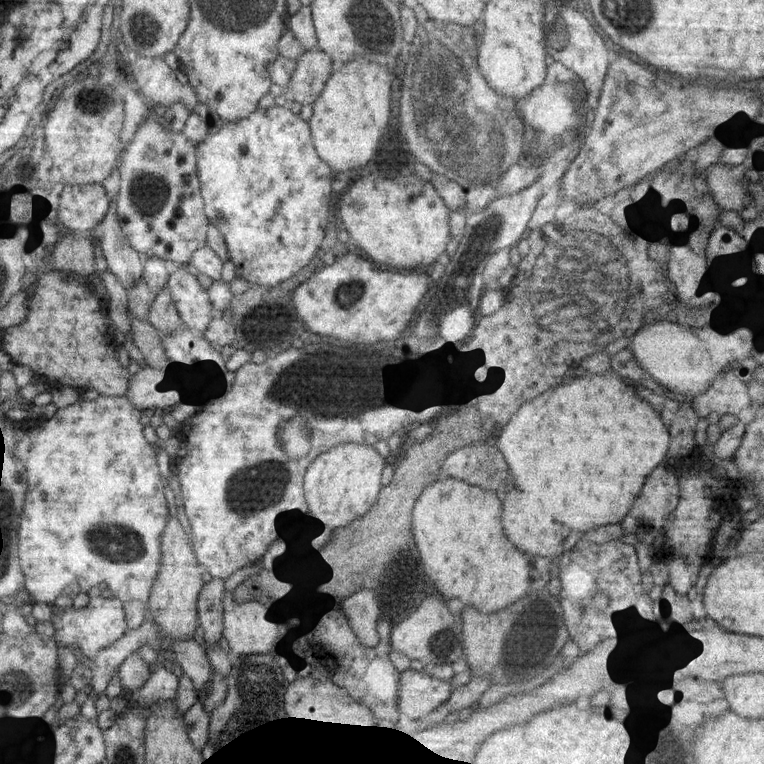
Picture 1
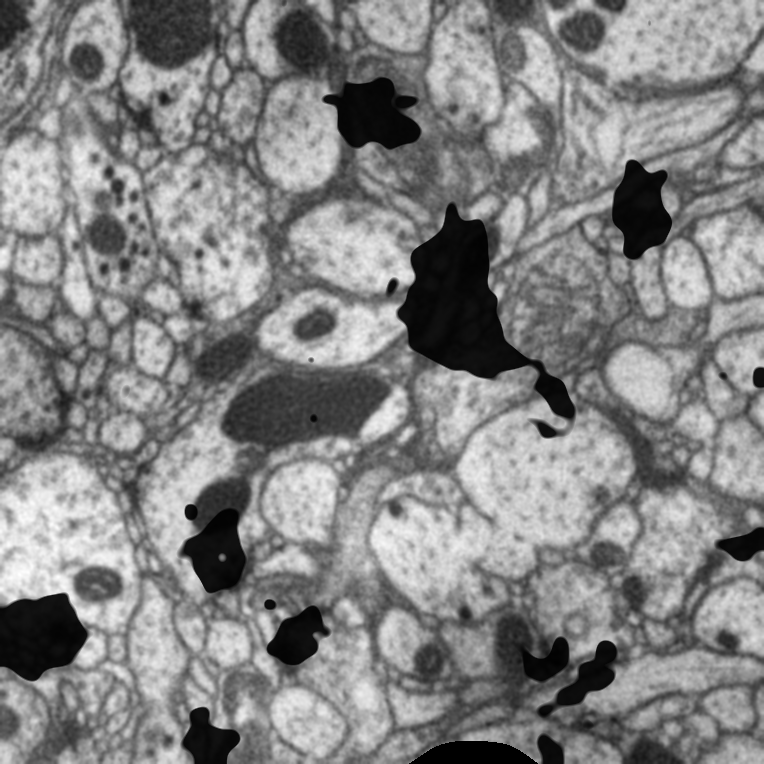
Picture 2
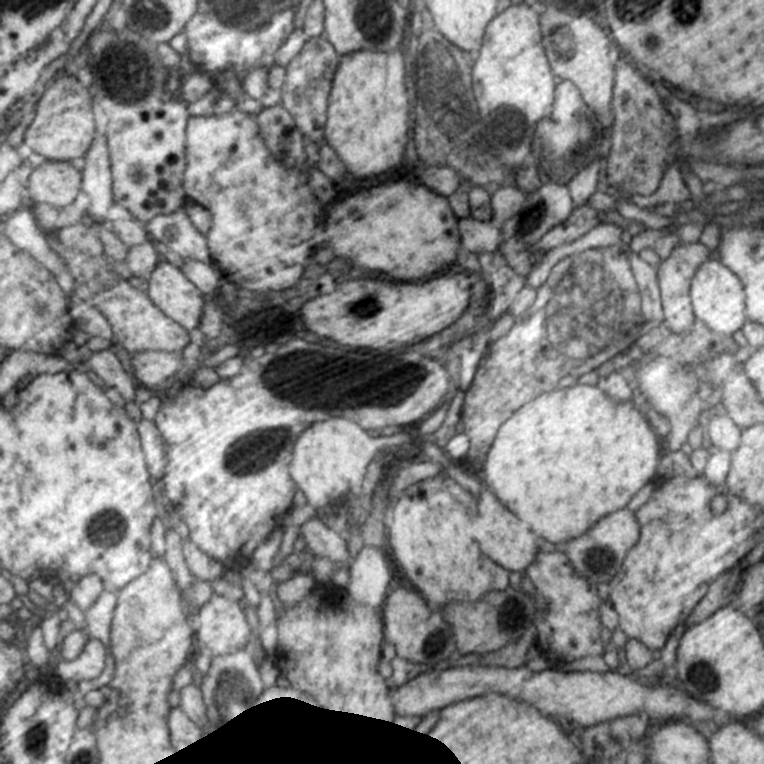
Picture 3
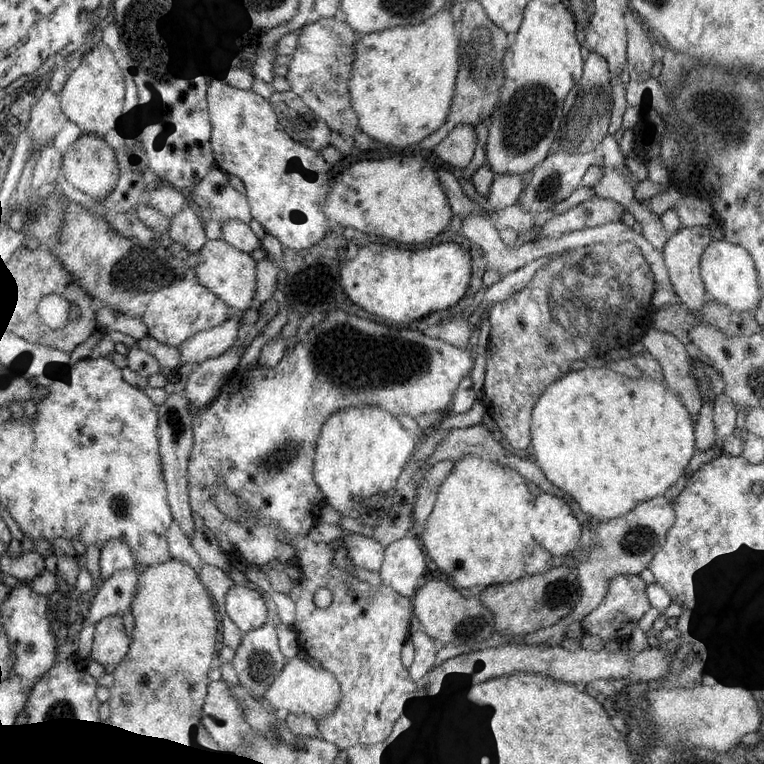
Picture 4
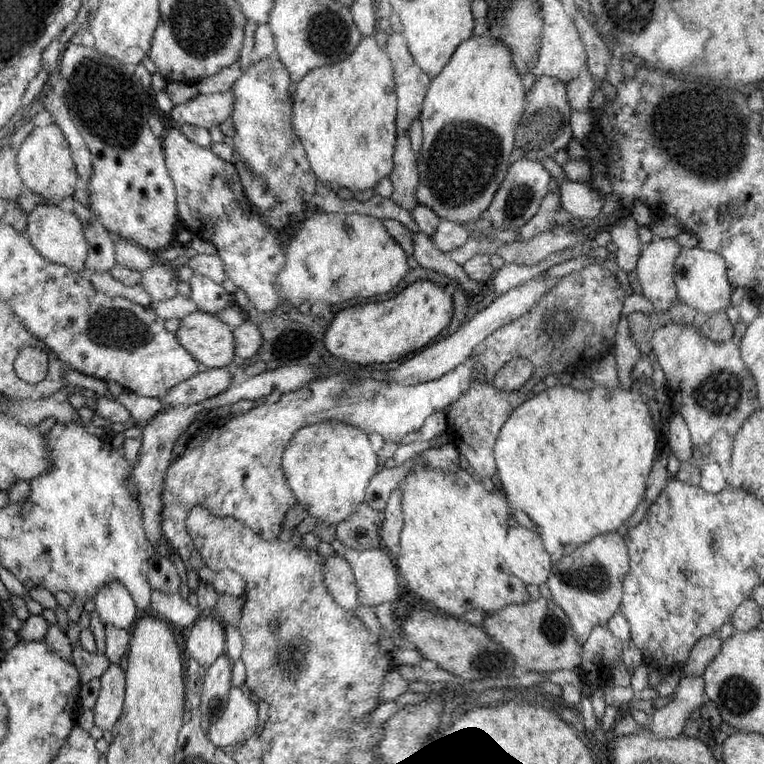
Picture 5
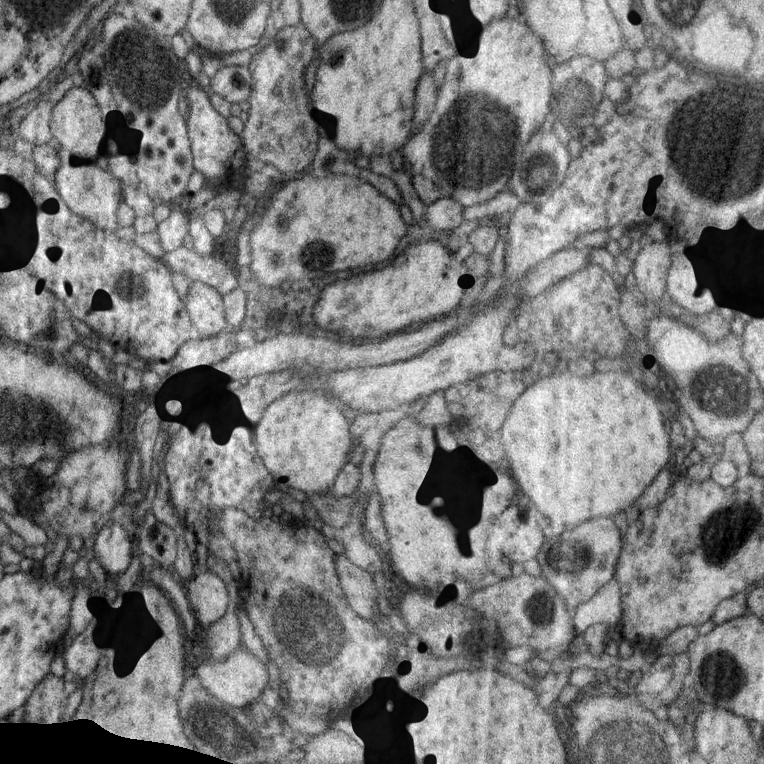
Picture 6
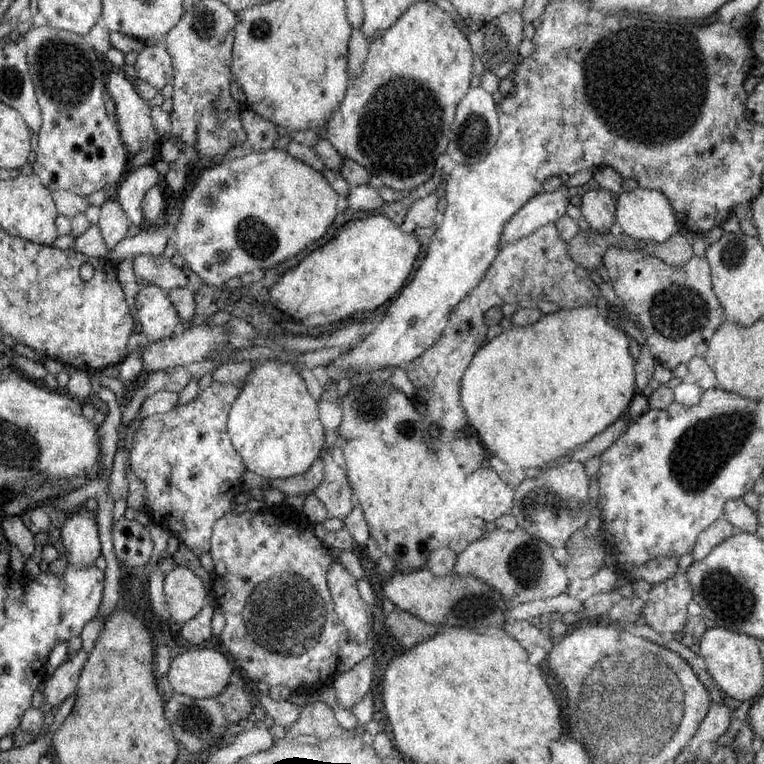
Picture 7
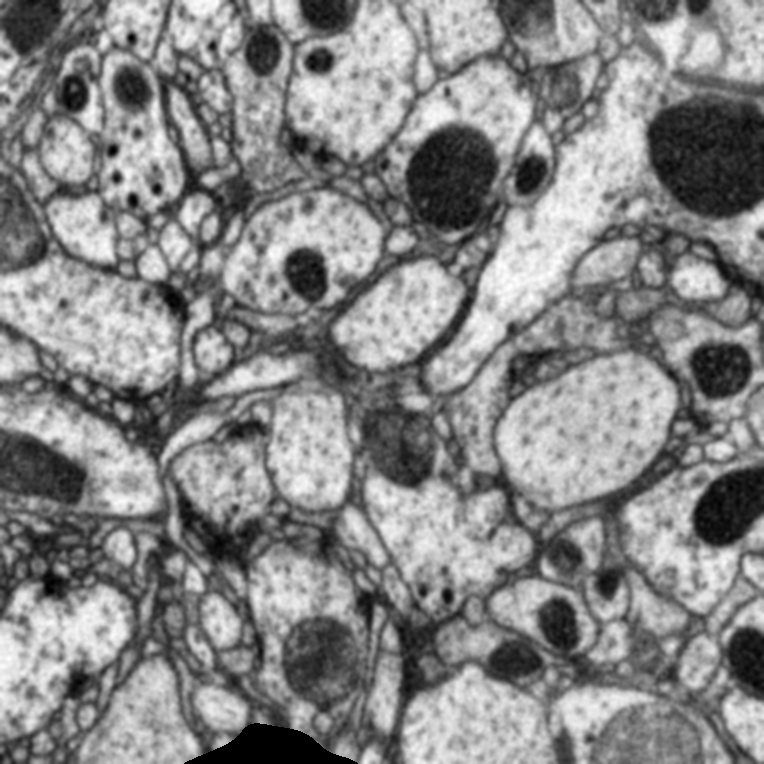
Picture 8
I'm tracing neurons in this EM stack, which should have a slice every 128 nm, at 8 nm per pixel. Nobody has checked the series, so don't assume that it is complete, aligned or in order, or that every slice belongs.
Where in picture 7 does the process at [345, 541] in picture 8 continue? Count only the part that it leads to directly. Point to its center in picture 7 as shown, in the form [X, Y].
[337, 492]

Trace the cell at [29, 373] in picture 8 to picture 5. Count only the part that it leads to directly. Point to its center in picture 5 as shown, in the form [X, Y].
[0, 335]

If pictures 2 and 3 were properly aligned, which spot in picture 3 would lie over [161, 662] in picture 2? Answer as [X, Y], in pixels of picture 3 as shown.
[150, 633]

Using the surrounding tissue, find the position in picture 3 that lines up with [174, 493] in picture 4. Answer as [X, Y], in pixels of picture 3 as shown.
[156, 504]

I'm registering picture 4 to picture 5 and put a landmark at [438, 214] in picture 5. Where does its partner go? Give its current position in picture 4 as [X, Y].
[484, 174]

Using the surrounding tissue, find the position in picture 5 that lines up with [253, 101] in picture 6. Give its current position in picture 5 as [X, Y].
[231, 130]

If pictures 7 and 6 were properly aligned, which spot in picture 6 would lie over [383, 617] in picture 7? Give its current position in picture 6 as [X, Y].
[407, 638]

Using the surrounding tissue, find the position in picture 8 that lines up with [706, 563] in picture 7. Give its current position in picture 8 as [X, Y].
[729, 622]

